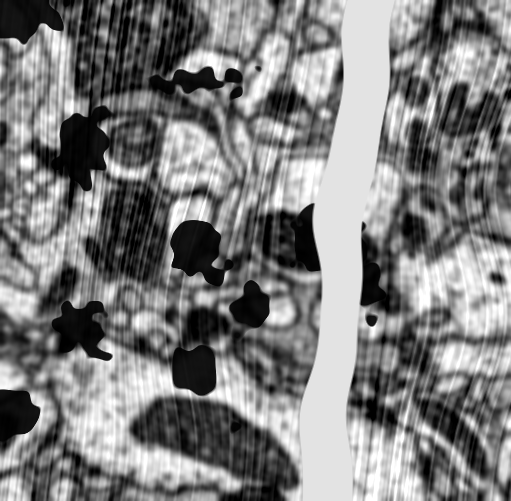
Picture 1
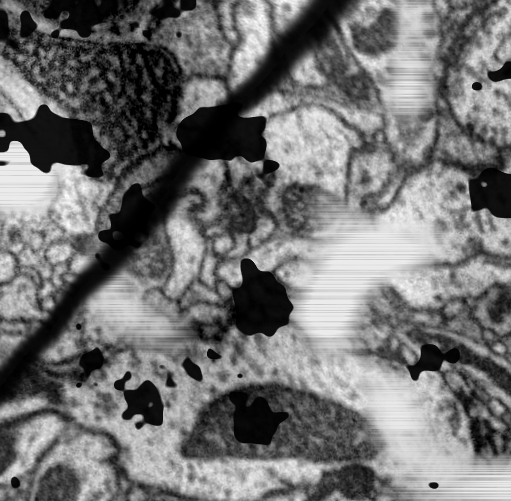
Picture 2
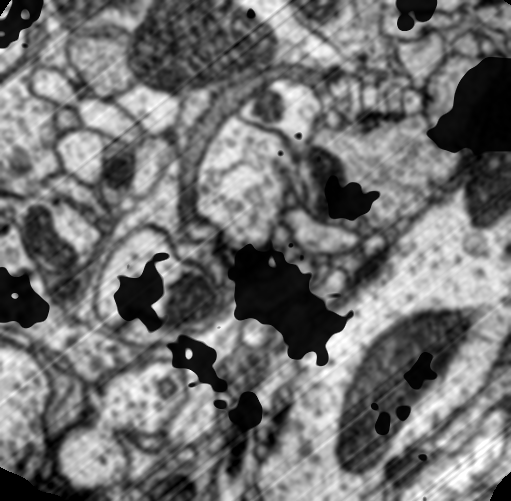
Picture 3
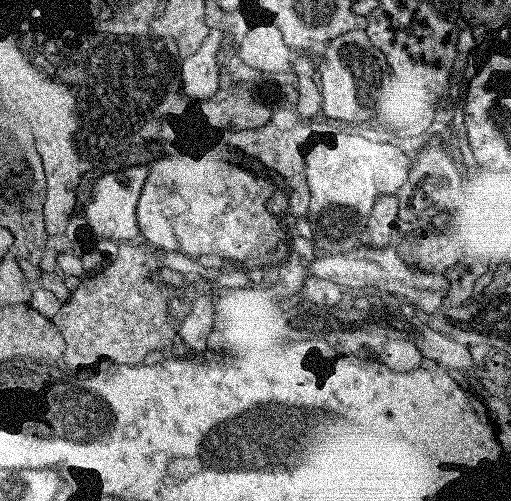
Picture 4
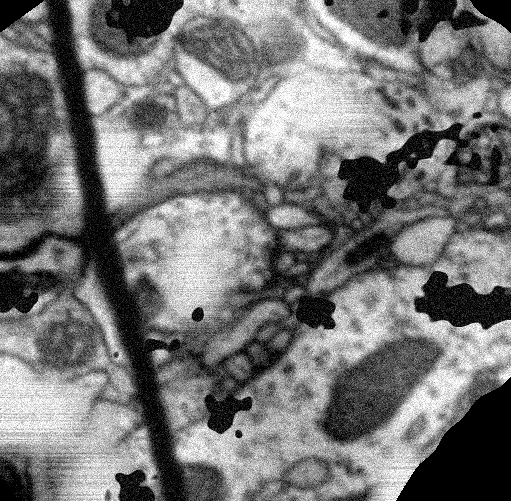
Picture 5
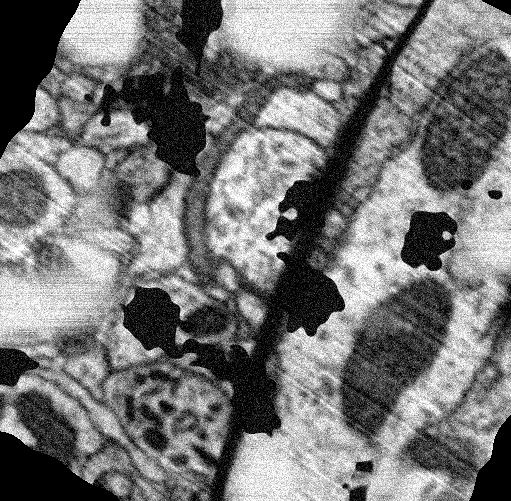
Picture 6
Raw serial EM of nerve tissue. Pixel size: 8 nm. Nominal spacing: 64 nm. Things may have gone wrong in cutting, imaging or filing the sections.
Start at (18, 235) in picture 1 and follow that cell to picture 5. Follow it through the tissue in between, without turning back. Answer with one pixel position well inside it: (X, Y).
(110, 423)

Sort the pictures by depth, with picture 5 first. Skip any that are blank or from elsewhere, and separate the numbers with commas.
5, 6, 4, 3, 2, 1

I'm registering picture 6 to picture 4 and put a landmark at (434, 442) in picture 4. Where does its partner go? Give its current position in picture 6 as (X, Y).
(320, 485)

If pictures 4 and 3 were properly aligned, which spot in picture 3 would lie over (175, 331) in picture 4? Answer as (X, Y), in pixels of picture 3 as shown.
(366, 227)

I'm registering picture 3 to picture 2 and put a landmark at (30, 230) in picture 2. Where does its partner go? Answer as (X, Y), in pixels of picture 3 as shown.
(355, 23)

